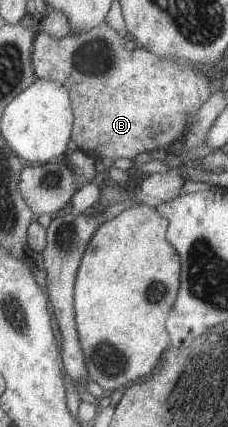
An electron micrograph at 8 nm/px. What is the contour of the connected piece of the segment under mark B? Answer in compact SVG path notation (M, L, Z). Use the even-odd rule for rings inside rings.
M103 22L85 33L73 33L69 37L55 39L47 31L38 32L33 48L33 65L39 80L61 81L71 93L75 123L72 140L77 148L96 159L135 159L139 153L169 149L181 139L188 123L202 111L203 103L211 97L211 70L201 69L187 59L167 59L145 47L133 51L125 49L127 38L117 34L110 24Z

